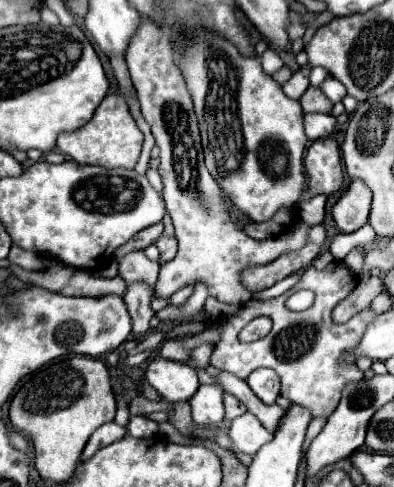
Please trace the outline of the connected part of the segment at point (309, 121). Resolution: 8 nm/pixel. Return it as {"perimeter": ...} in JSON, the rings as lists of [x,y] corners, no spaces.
{"perimeter":[[[306,114],[304,116],[304,128],[308,140],[320,140],[328,138],[336,128],[336,118],[330,114]]]}

